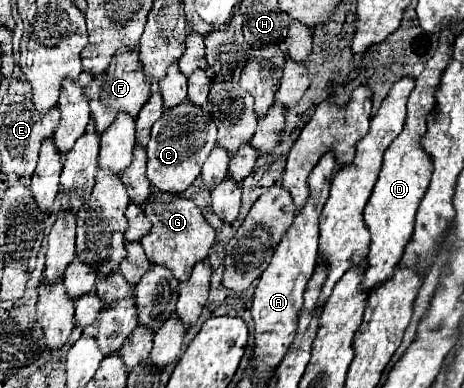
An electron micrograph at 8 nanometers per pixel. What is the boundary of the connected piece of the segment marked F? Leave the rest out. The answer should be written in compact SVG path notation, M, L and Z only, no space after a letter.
M134 47L118 49L118 53L114 53L106 73L96 75L90 81L90 85L86 87L86 95L90 99L90 111L96 121L98 133L102 133L114 121L118 111L128 111L128 113L132 113L132 117L136 117L138 111L142 109L142 105L146 103L146 99L150 97L150 93L152 93L152 89L142 71L142 61L138 57L138 51Z

